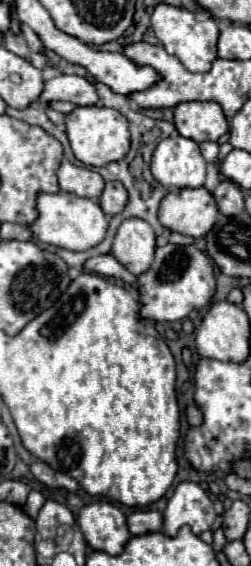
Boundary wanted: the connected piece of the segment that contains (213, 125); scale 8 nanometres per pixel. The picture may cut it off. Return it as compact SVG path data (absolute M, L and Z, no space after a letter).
M181 102L175 106L175 128L195 142L217 142L227 130L227 118L215 102Z

